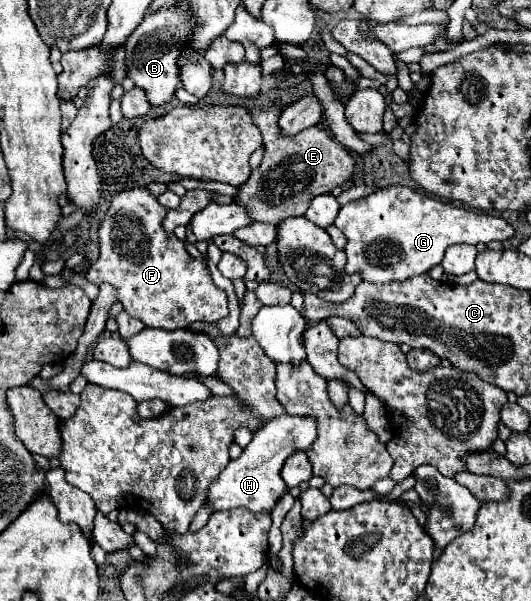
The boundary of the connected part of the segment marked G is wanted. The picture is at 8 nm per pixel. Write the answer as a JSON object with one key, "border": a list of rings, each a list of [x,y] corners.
{"border":[[[387,186],[381,190],[375,190],[355,202],[345,204],[339,210],[339,216],[335,220],[335,226],[347,236],[347,246],[345,246],[345,254],[347,254],[347,264],[345,264],[345,272],[347,274],[361,274],[361,278],[365,282],[393,282],[393,280],[407,280],[411,276],[419,276],[419,274],[427,274],[433,266],[441,264],[445,250],[453,244],[487,244],[491,240],[499,240],[505,242],[509,238],[515,236],[513,226],[493,214],[487,212],[477,212],[477,210],[467,210],[461,206],[453,206],[447,202],[441,202],[439,198],[431,198],[423,192],[417,192],[409,186]]]}

